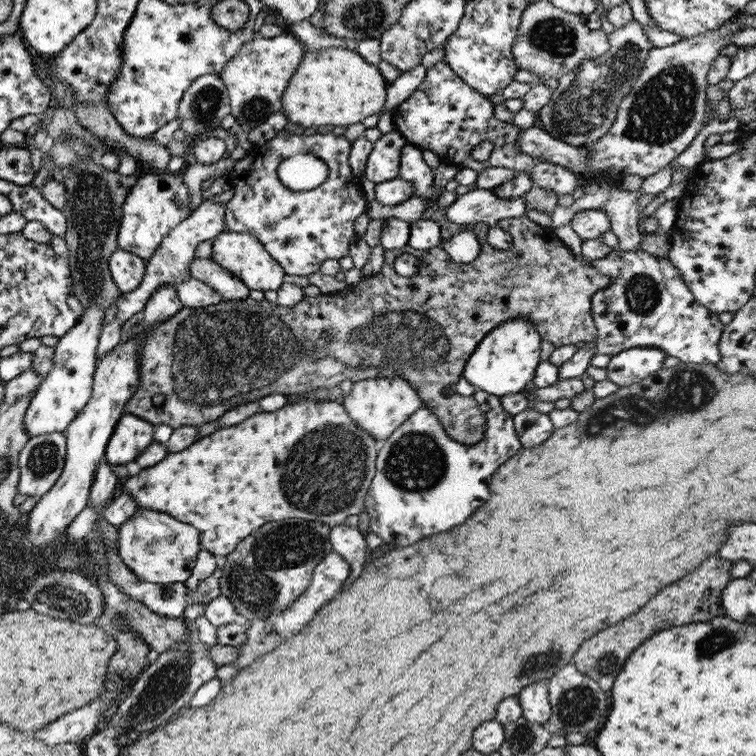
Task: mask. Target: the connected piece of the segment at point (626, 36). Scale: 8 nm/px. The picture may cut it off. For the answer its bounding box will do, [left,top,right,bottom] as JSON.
[538,18,651,147]

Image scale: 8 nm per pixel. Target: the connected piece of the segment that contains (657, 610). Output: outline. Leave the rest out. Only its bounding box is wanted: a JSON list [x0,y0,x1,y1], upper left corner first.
[574,556,733,694]

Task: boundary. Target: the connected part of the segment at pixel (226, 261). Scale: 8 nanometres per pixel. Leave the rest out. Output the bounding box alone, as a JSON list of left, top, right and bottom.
[211,230,289,291]

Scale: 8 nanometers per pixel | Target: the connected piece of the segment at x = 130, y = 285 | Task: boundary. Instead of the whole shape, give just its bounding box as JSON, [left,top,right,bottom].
[109,249,146,292]

